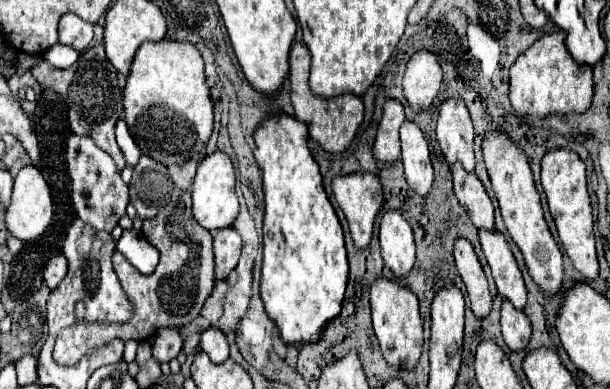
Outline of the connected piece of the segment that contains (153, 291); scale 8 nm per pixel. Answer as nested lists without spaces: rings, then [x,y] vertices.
[[[180,190],[178,196],[166,204],[154,218],[144,220],[144,236],[150,244],[160,250],[160,264],[150,276],[136,272],[132,264],[126,264],[126,258],[120,252],[114,252],[112,266],[118,274],[120,286],[126,298],[132,302],[132,320],[124,324],[108,324],[108,322],[78,322],[74,326],[64,328],[56,338],[54,360],[58,364],[76,364],[88,348],[106,344],[106,340],[148,340],[156,328],[182,328],[190,324],[204,306],[206,298],[214,286],[214,256],[212,256],[212,234],[200,224],[196,224],[192,216],[190,194]]]

